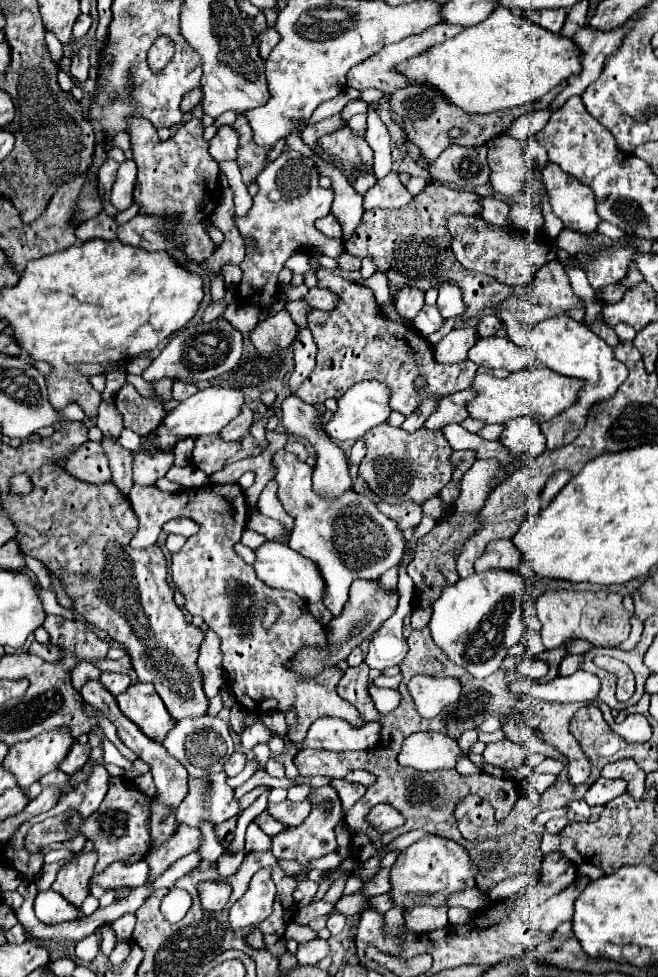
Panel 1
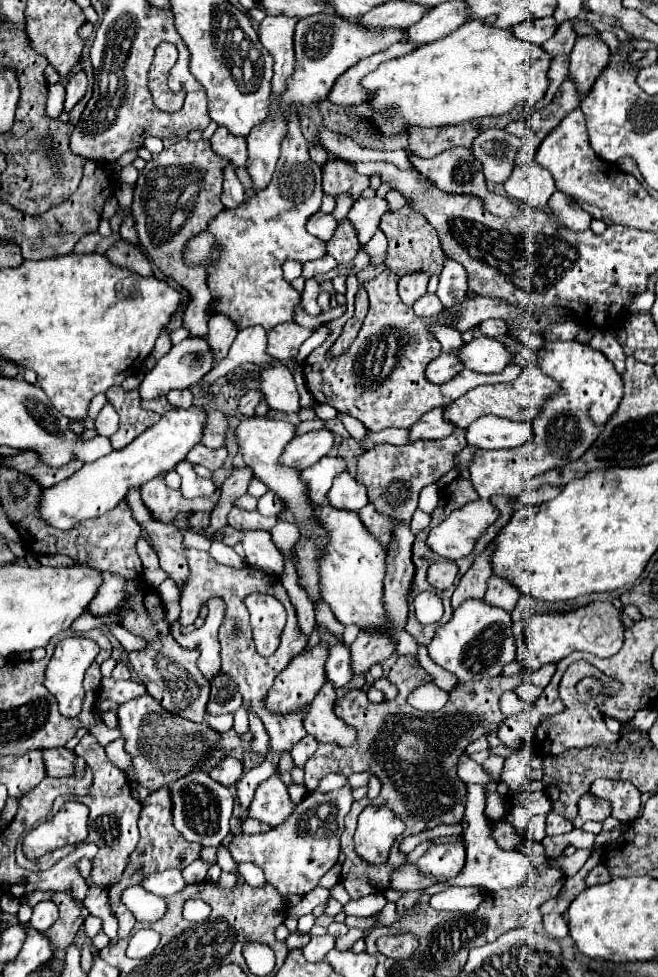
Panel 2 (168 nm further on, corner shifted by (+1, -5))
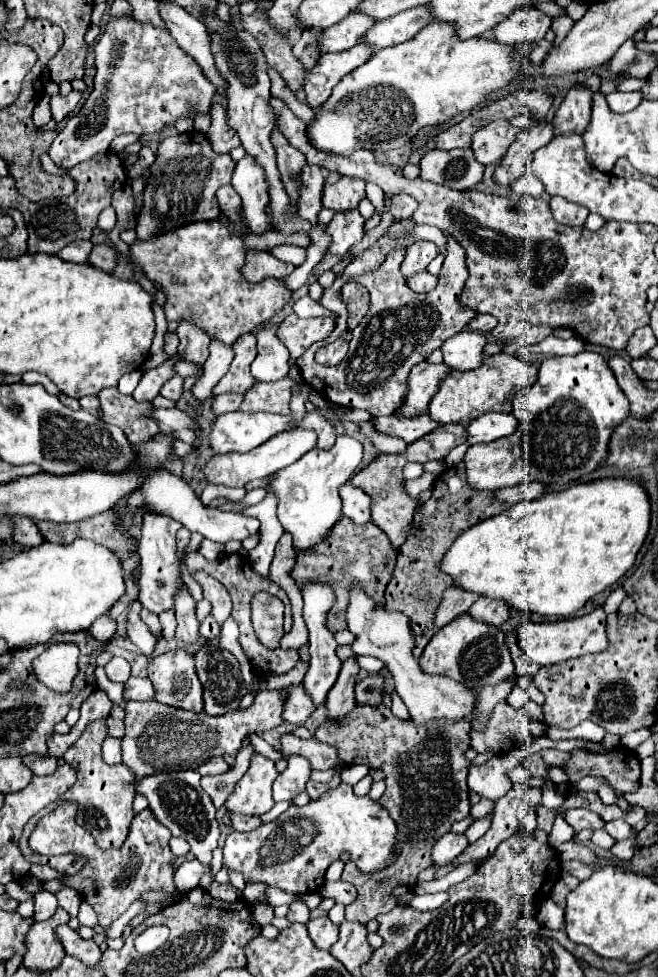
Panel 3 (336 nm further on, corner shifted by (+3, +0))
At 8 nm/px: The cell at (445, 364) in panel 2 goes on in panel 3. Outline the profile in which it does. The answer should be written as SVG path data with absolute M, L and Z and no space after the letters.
M421 362L417 364L411 374L409 374L409 398L405 406L401 408L401 416L417 416L425 414L429 408L429 400L433 394L437 394L439 384L453 372L447 364L431 364L431 362Z

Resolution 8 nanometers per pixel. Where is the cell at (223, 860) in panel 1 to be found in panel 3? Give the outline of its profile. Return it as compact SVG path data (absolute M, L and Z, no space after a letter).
M211 882L211 886L207 888L207 892L217 898L217 900L225 900L225 902L235 902L237 898L241 898L241 890L237 890L231 884L219 884L219 882Z

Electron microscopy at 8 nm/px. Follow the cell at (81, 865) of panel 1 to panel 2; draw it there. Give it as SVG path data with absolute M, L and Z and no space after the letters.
M67 891L55 893L53 903L59 907L59 919L55 921L53 927L49 927L45 931L45 937L51 941L53 951L63 951L73 943L75 933L81 929L89 911L83 905L77 905L73 901L71 893L67 893Z

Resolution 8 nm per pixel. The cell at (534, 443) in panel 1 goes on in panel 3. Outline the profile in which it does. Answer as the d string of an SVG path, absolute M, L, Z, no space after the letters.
M493 412L493 414L483 414L481 418L473 420L467 426L469 444L481 444L481 442L493 442L499 438L505 438L509 434L513 434L517 430L517 418L513 414L501 414L501 412Z

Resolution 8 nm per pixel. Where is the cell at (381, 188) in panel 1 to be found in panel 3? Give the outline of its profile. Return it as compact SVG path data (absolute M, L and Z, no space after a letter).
M357 208L353 210L345 210L345 212L337 212L333 216L333 220L327 224L327 232L333 238L333 244L329 248L331 254L345 254L353 244L361 242L363 234L365 234L365 218L359 214Z

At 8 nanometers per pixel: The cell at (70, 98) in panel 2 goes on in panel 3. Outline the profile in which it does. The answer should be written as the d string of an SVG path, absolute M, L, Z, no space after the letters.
M71 90L67 96L61 96L61 94L55 94L51 98L51 114L57 122L61 122L69 112L75 110L75 106L79 104L81 100L81 92L77 90Z

